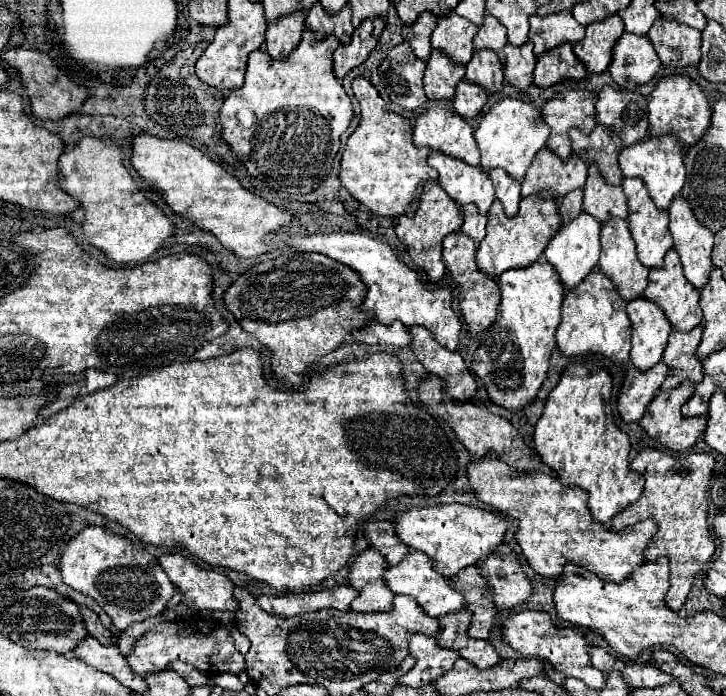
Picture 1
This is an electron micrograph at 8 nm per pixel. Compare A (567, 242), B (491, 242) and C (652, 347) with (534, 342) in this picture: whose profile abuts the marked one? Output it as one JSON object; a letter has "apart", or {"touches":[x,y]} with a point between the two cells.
{"A":{"touches":[554,271]},"B":{"touches":[518,267]},"C":"apart"}

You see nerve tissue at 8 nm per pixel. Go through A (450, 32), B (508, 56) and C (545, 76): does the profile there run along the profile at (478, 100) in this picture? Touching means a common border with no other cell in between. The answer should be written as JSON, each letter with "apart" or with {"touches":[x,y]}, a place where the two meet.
{"A":"apart","B":"apart","C":"apart"}

